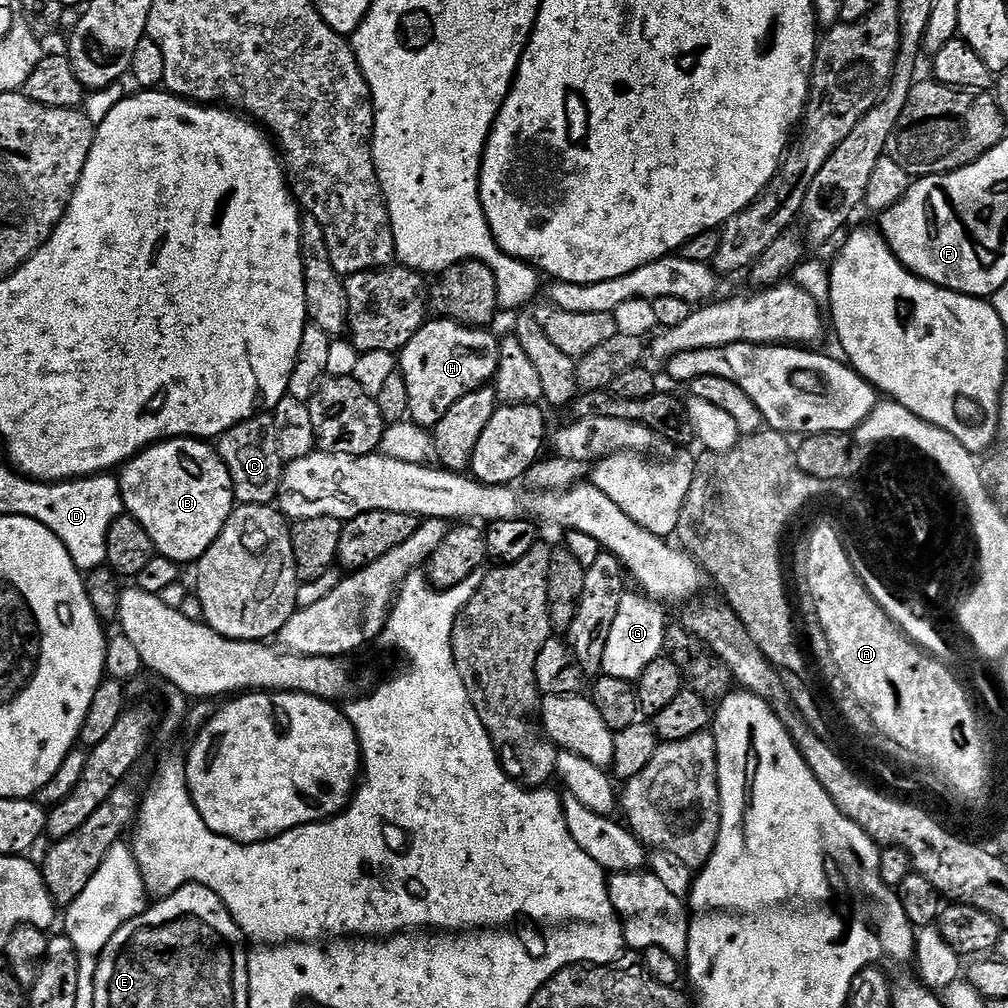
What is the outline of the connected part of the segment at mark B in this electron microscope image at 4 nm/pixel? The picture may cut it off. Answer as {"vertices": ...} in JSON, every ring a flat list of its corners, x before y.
{"vertices":[[169,438,132,457,119,469,124,512,142,522,157,553,178,566,191,565,218,538,236,504,230,474,219,451,200,438]]}

